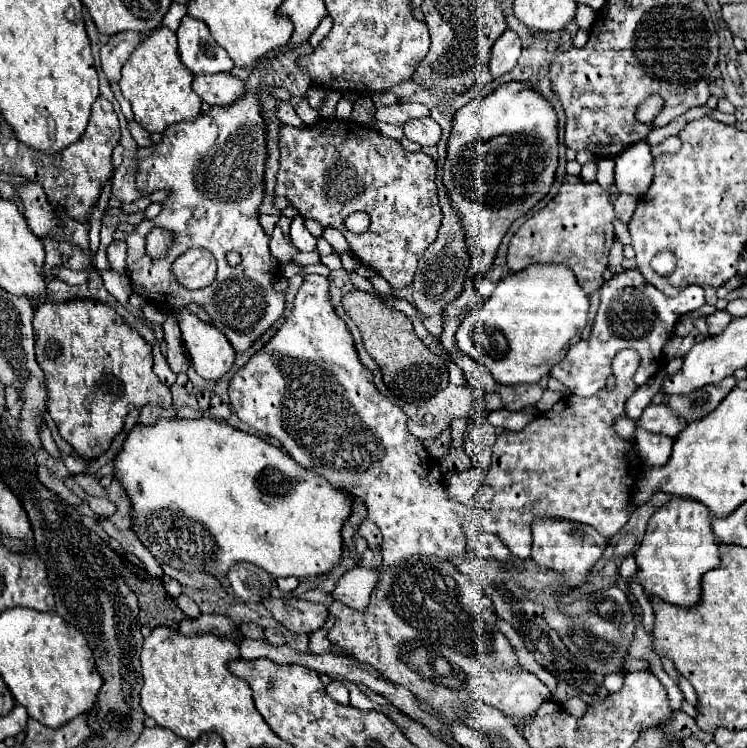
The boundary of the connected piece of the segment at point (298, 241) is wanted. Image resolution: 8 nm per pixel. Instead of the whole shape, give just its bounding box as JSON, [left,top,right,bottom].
[289,216,317,252]

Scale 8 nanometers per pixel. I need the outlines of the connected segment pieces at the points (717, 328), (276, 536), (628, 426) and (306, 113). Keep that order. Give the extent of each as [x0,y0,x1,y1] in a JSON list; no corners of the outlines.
[[707,310,731,334],[115,418,353,580],[615,416,635,440],[295,94,320,125]]

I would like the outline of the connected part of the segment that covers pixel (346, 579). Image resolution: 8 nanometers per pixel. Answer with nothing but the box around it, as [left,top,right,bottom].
[331,566,377,610]

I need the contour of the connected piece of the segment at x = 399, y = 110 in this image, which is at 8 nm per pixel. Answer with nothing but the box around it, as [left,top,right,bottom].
[375,104,429,126]

